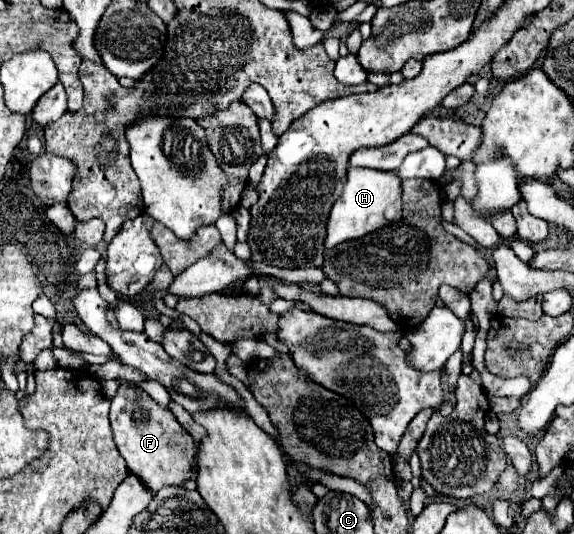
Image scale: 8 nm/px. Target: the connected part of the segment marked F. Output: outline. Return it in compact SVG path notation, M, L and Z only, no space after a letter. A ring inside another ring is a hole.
M120 381L118 391L110 401L110 423L116 447L126 459L128 469L136 473L152 493L164 485L182 485L194 475L194 457L198 445L174 419L170 409L160 407L146 391L130 385L128 381Z

